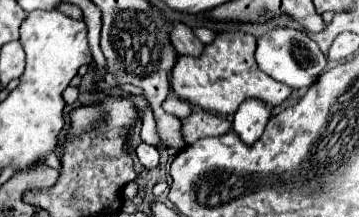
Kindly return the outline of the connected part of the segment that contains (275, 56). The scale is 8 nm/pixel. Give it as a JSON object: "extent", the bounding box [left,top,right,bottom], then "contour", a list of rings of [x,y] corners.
{"extent":[255,29,327,89],"contour":[[[273,29],[269,35],[261,37],[257,41],[255,59],[261,71],[265,71],[275,81],[285,83],[293,89],[309,87],[327,65],[327,57],[321,53],[319,45],[311,41],[303,31],[295,31],[295,29]]]}

